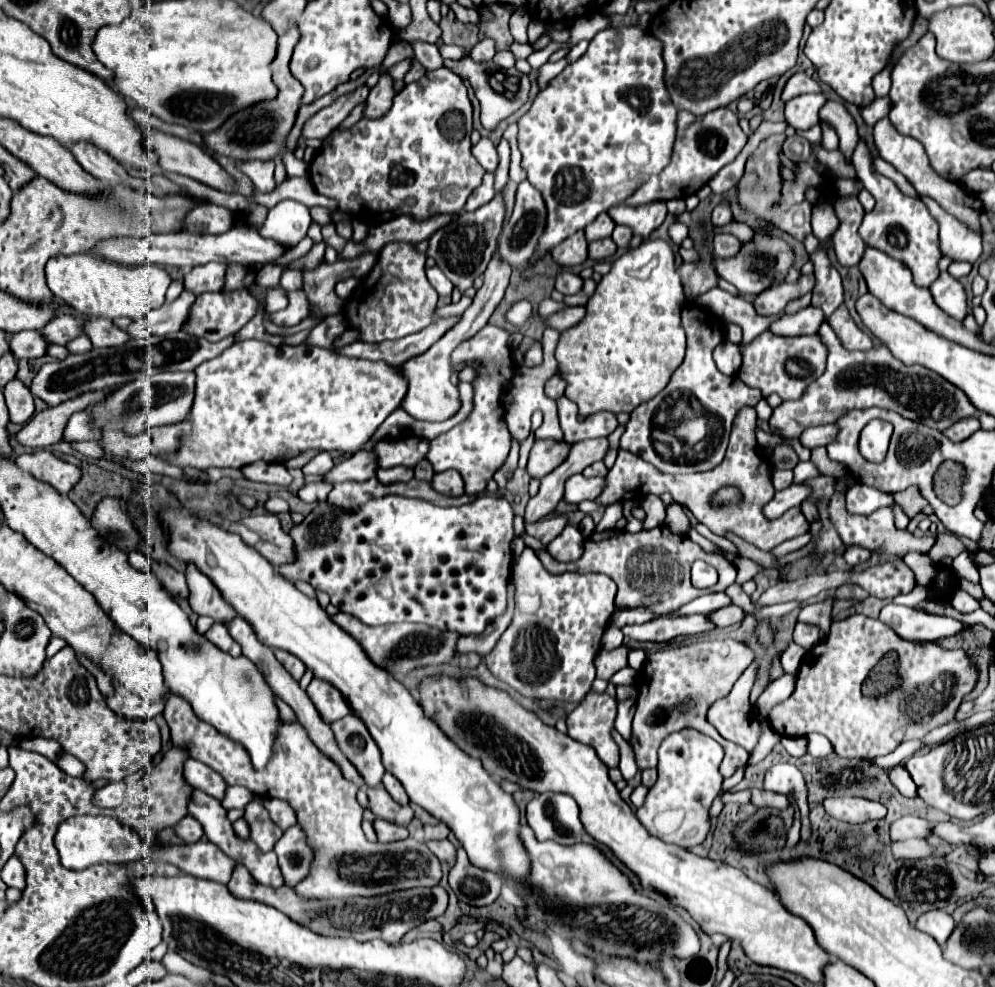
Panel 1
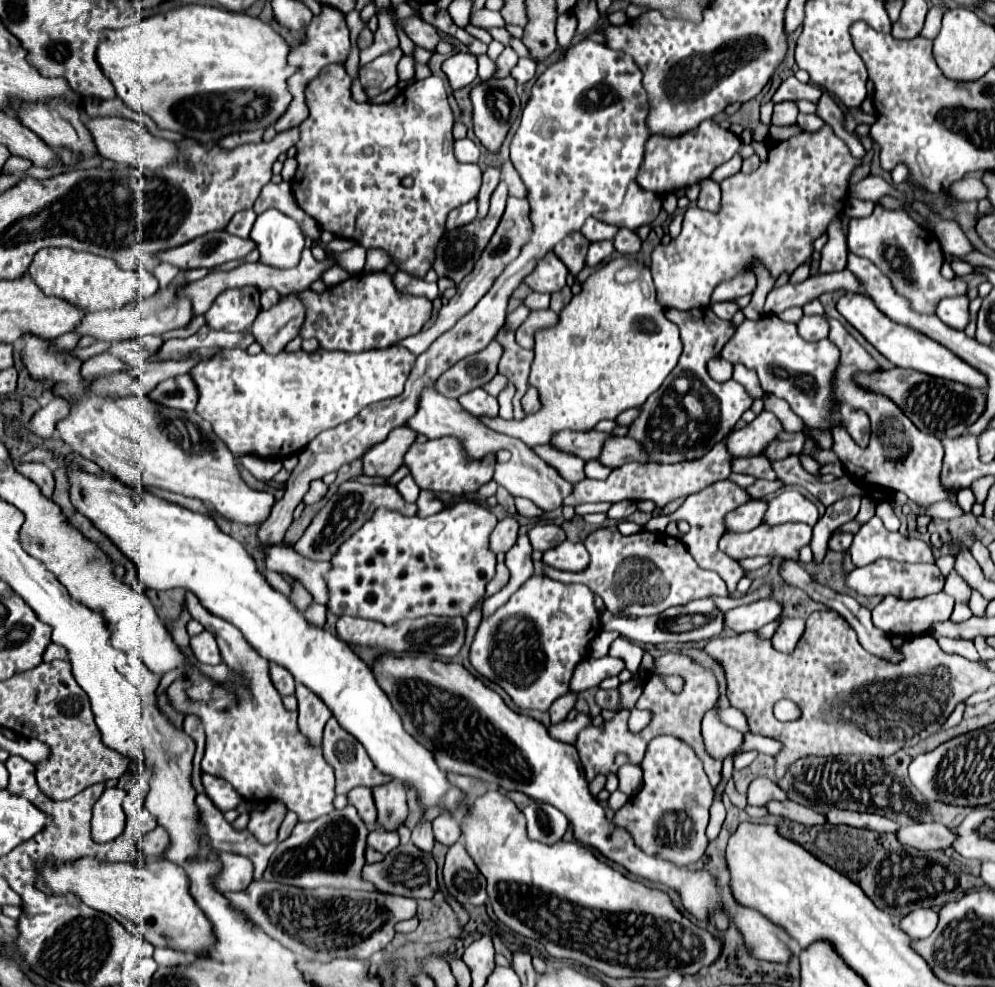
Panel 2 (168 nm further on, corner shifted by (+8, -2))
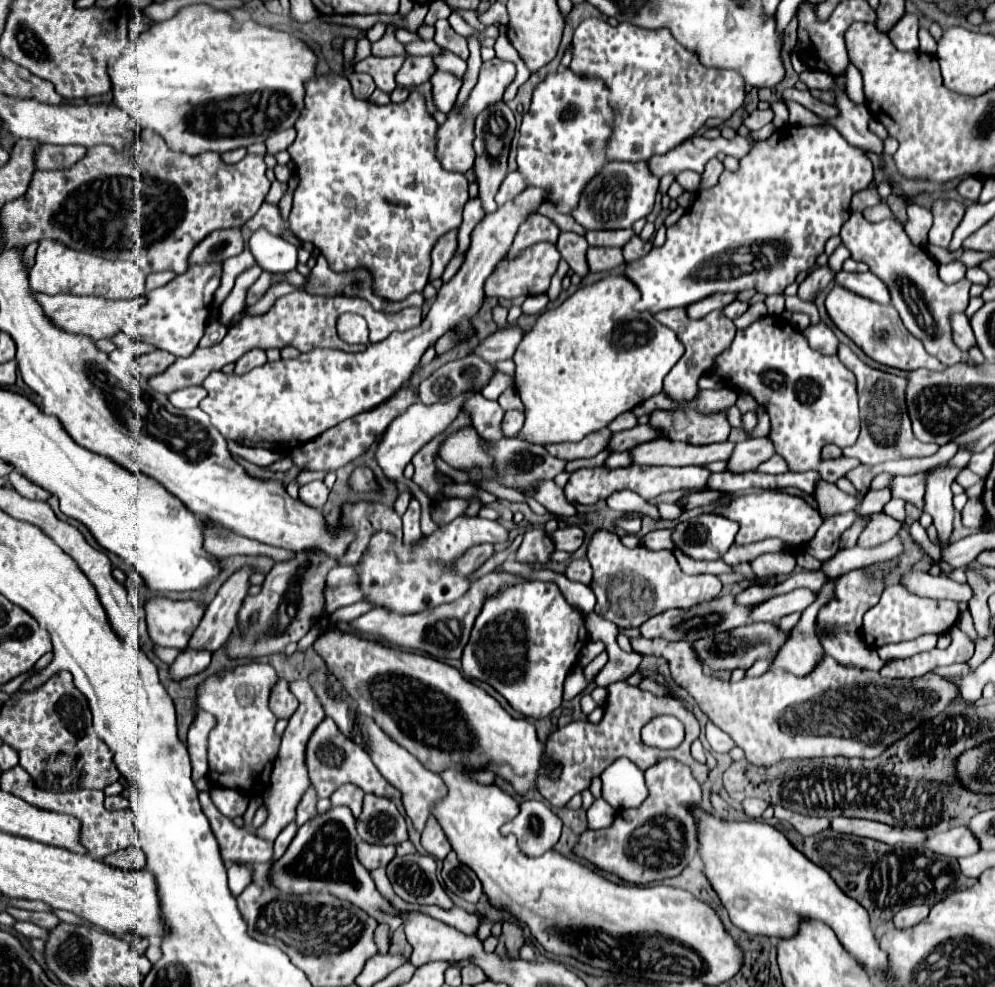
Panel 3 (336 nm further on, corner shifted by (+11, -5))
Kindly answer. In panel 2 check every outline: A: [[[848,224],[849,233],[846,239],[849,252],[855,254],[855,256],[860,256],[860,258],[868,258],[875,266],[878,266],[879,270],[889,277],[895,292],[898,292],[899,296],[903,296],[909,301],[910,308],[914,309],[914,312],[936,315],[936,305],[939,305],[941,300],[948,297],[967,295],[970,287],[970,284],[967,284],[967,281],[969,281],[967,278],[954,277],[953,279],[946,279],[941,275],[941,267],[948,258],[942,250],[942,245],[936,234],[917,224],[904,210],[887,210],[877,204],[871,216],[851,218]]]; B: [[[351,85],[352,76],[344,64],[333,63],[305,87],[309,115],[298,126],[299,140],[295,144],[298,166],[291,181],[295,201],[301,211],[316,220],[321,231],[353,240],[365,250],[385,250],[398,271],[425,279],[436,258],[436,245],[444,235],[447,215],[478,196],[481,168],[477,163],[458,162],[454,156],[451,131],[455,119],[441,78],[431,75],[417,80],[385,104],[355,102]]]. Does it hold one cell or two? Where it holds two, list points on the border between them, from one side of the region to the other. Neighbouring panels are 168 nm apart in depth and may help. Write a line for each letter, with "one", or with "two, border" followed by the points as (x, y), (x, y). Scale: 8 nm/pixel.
A: one
B: one

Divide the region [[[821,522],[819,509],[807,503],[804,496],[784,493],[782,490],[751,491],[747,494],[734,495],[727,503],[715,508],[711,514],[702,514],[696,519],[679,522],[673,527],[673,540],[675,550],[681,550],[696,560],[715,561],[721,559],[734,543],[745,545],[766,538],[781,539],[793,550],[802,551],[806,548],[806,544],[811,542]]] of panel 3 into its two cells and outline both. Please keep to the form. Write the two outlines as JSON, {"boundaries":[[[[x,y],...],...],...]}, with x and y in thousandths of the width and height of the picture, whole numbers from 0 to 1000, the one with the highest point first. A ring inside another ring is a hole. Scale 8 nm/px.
{"boundaries":[[[[786,496],[755,497],[738,502],[716,520],[741,528],[744,537],[739,544],[739,550],[749,552],[770,545],[782,545],[801,558],[810,555],[810,551],[815,549],[826,529],[823,516],[811,510],[808,503],[788,499]]],[[[706,521],[699,526],[682,529],[676,534],[678,557],[684,557],[699,567],[722,567],[739,550],[739,544],[744,537],[741,528],[732,526],[725,521]]]]}

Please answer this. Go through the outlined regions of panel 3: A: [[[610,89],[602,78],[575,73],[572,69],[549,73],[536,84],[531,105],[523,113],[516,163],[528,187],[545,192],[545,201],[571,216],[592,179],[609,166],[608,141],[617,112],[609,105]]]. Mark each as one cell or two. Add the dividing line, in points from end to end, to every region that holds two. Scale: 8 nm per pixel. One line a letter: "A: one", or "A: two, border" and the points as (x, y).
A: one

